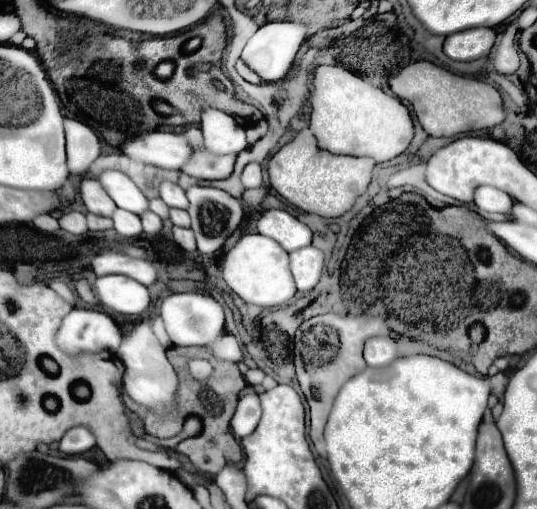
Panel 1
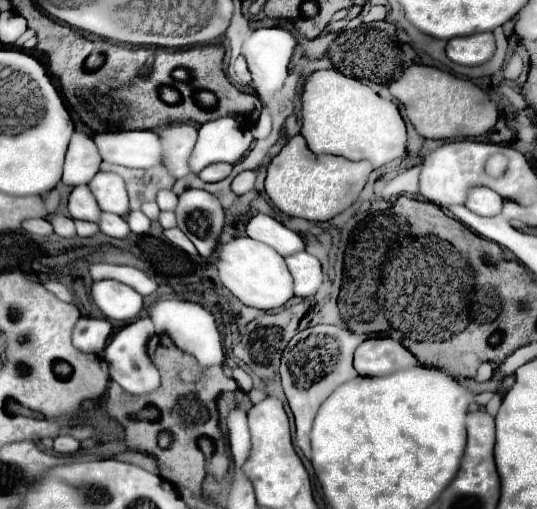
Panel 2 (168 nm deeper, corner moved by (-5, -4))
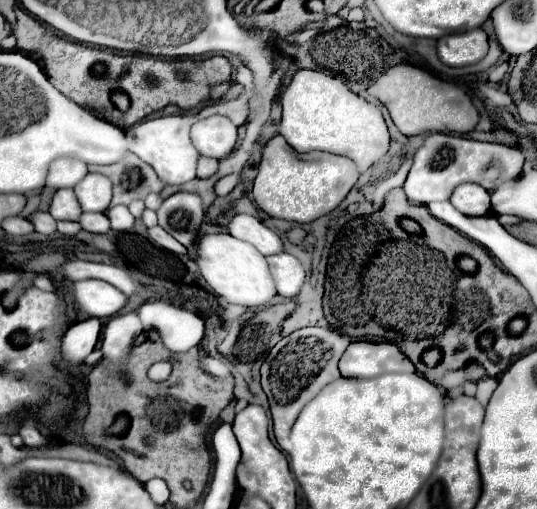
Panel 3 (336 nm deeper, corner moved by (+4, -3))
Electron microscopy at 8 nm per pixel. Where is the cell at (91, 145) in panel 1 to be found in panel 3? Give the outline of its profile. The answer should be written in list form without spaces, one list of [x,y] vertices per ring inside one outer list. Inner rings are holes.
[[[58,158],[50,164],[50,172],[46,178],[46,186],[58,188],[74,188],[88,174],[86,164],[76,158]]]

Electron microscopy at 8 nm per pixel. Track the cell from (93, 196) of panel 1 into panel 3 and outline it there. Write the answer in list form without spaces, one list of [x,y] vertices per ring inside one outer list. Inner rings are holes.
[[[70,188],[56,190],[48,212],[52,214],[54,220],[78,220],[82,214],[80,204],[74,196],[74,190],[70,190]]]

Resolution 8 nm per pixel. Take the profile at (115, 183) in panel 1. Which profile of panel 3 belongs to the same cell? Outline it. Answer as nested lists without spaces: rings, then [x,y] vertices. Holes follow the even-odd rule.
[[[88,174],[74,186],[74,192],[84,212],[106,212],[112,198],[112,184],[102,174]]]

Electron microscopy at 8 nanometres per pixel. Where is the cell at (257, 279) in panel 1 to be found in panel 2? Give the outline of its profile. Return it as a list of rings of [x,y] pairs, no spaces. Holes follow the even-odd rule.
[[[237,237],[229,243],[221,243],[219,251],[219,277],[223,285],[245,305],[255,309],[277,309],[293,297],[293,277],[287,269],[285,259],[265,243],[251,237]]]

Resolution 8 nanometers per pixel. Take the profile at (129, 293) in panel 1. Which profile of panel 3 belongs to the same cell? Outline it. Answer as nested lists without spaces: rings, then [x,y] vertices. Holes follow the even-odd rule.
[[[102,280],[74,282],[72,298],[80,312],[84,312],[86,316],[96,316],[96,318],[110,318],[118,314],[128,300],[120,290],[116,290],[114,286]]]

